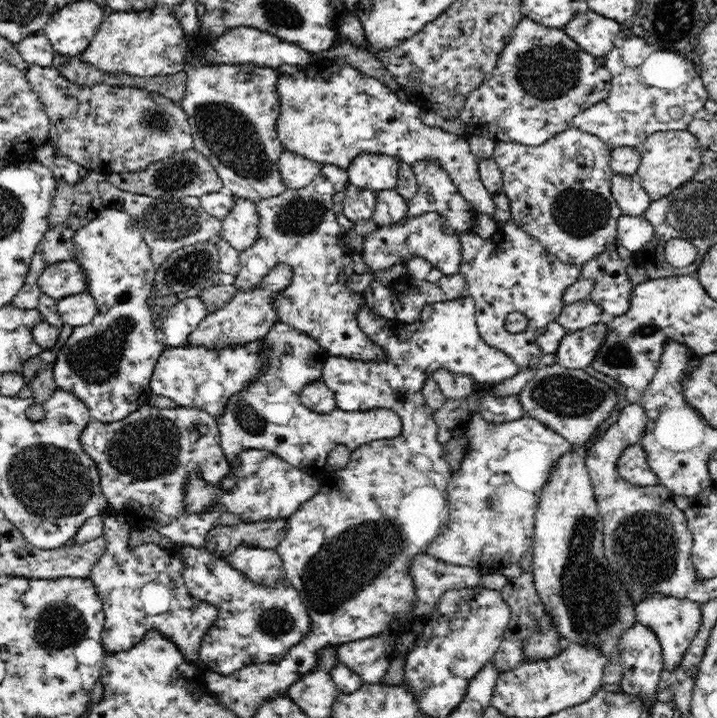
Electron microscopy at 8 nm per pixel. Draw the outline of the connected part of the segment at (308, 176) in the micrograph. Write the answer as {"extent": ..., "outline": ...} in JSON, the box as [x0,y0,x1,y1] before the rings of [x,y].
{"extent":[278,151,321,190],"outline":[[[284,151],[280,154],[278,168],[286,185],[286,188],[298,190],[300,187],[308,186],[318,174],[321,164],[308,160],[304,156],[294,154],[292,151]]]}

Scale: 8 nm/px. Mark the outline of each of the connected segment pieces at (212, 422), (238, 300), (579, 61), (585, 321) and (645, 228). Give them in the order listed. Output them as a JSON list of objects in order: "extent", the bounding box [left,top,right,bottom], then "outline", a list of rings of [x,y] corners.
[{"extent":[80,404,231,548],"outline":[[[146,404],[116,422],[90,421],[87,428],[80,433],[80,443],[100,471],[100,487],[106,499],[107,512],[124,518],[132,531],[154,528],[158,534],[176,543],[177,548],[183,545],[196,548],[205,546],[206,538],[215,528],[214,522],[225,513],[224,506],[212,506],[211,513],[189,514],[185,510],[184,486],[193,472],[199,472],[200,479],[204,479],[206,483],[216,485],[229,474],[231,468],[220,447],[217,419],[218,417],[197,408],[158,408]]]},{"extent":[185,263,293,347],"outline":[[[280,263],[274,266],[258,286],[252,290],[239,290],[220,310],[208,313],[191,332],[185,346],[220,347],[229,343],[253,344],[262,340],[271,332],[272,326],[281,321],[274,300],[291,283],[292,277],[293,272],[288,265]]]},{"extent":[420,17,612,147],"outline":[[[523,17],[499,54],[498,68],[493,68],[484,82],[468,94],[465,106],[456,118],[448,120],[434,111],[422,109],[420,119],[426,126],[460,136],[478,135],[493,141],[517,142],[532,147],[542,145],[555,134],[568,129],[576,114],[602,102],[610,94],[612,77],[604,61],[604,57],[588,54],[566,35],[564,29],[551,28]]]},{"extent":[557,297,604,333],"outline":[[[586,297],[565,305],[561,310],[557,323],[572,333],[584,330],[584,328],[600,323],[604,319],[603,310],[595,302],[592,302],[589,297]]]},{"extent":[617,215,654,254],"outline":[[[622,215],[617,222],[617,241],[627,248],[631,254],[636,254],[643,250],[643,246],[648,244],[654,238],[654,227],[646,220],[644,216],[626,216]]]}]

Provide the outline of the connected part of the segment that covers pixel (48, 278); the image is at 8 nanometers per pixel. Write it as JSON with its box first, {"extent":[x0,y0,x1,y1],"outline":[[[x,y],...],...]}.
{"extent":[37,260,87,299],"outline":[[[77,260],[47,266],[38,276],[37,285],[44,294],[55,299],[87,292],[86,277]]]}

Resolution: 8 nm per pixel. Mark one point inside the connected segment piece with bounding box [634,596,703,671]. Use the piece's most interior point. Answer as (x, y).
(675, 622)

